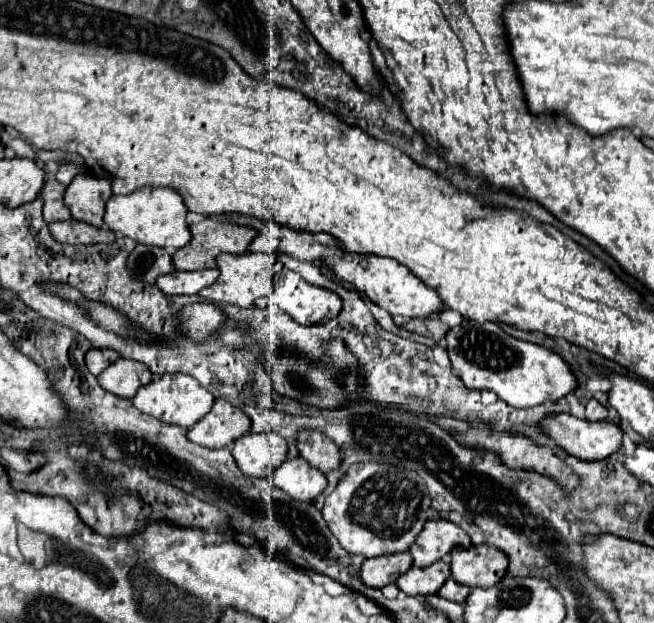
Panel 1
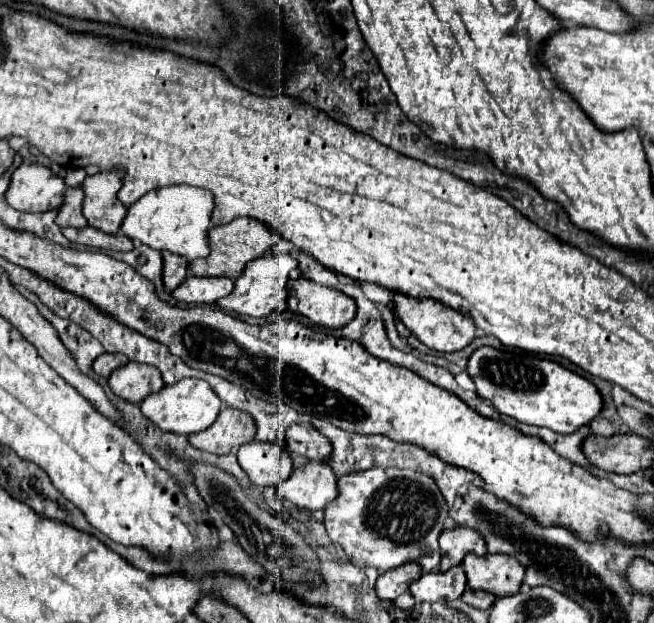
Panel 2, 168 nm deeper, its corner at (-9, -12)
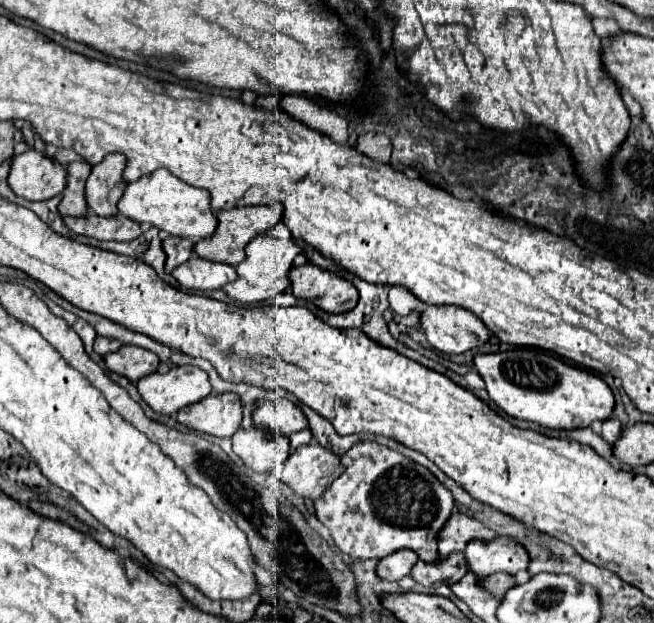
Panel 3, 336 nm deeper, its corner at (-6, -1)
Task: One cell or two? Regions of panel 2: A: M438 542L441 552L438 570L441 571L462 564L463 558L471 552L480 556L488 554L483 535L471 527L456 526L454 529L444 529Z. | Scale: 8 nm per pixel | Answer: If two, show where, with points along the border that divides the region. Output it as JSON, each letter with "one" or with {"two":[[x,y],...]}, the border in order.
{"A":"one"}

